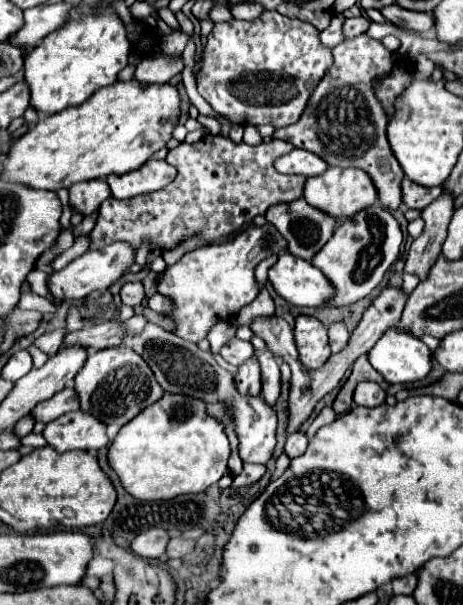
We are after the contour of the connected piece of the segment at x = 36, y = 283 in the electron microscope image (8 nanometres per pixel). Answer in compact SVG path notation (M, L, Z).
M34 269L34 271L30 271L28 273L28 283L32 285L32 291L36 293L36 295L40 295L40 297L44 297L44 299L48 299L50 303L54 303L54 305L62 305L62 301L60 299L56 299L52 293L50 293L50 287L48 287L48 273L44 273L44 271L38 271L38 269Z

